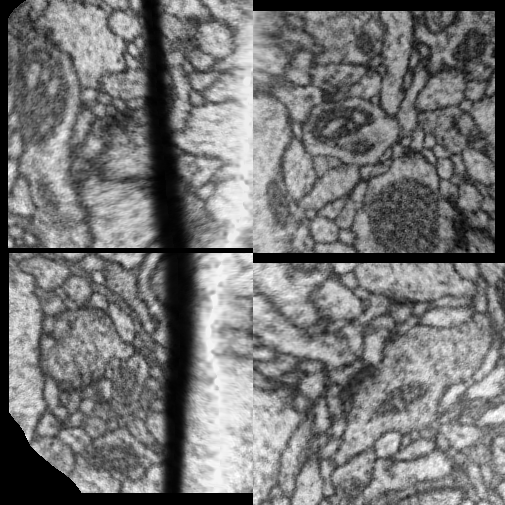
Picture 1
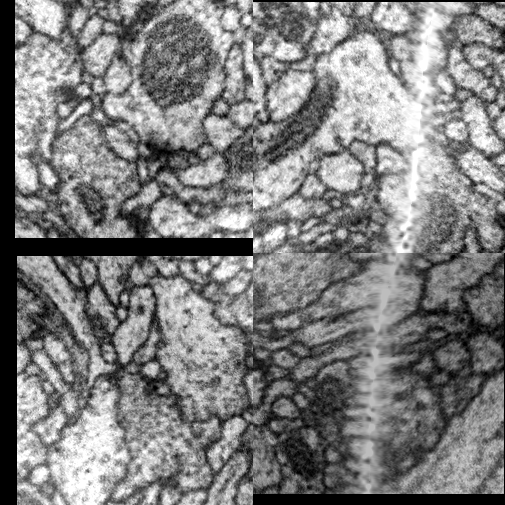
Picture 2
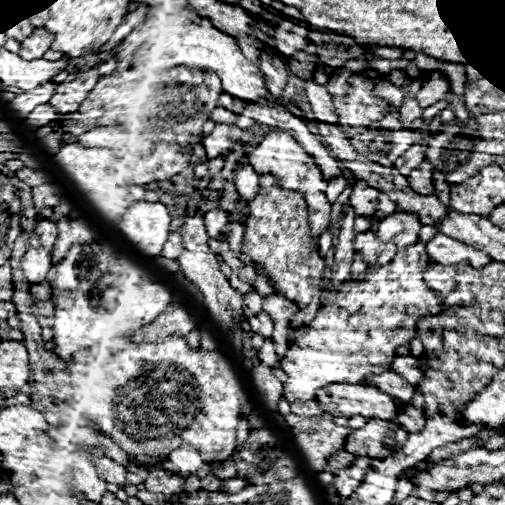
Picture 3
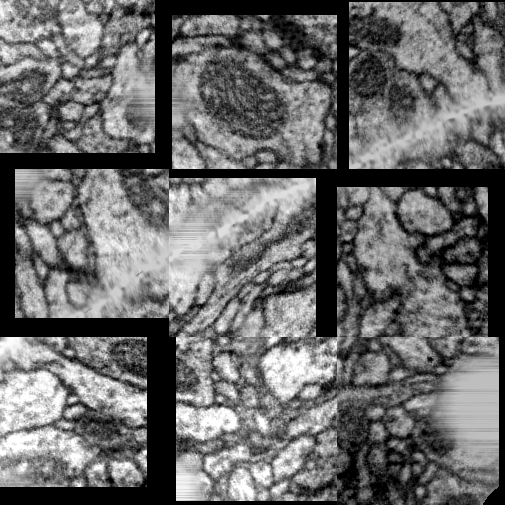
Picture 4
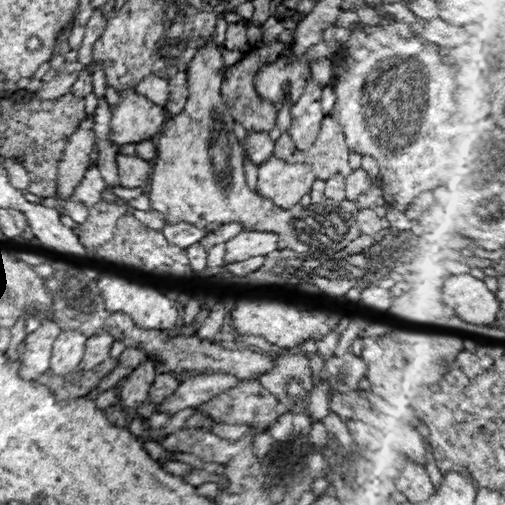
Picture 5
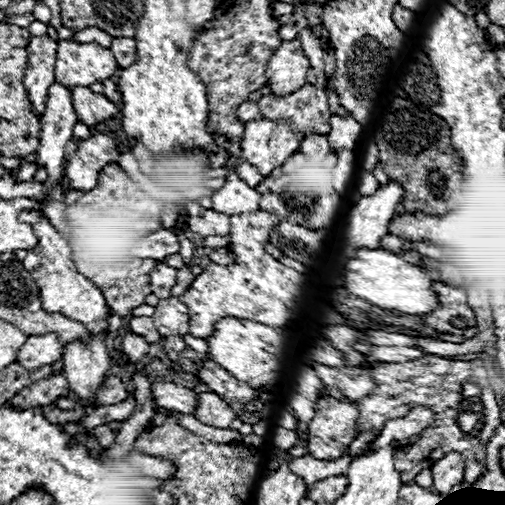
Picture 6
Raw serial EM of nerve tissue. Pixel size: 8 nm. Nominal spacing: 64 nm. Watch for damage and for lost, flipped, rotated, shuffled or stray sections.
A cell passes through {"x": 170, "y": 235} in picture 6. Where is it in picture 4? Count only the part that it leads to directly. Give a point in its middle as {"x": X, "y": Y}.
{"x": 304, "y": 211}

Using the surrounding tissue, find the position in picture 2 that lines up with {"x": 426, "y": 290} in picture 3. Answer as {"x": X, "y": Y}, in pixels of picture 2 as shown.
{"x": 207, "y": 407}

